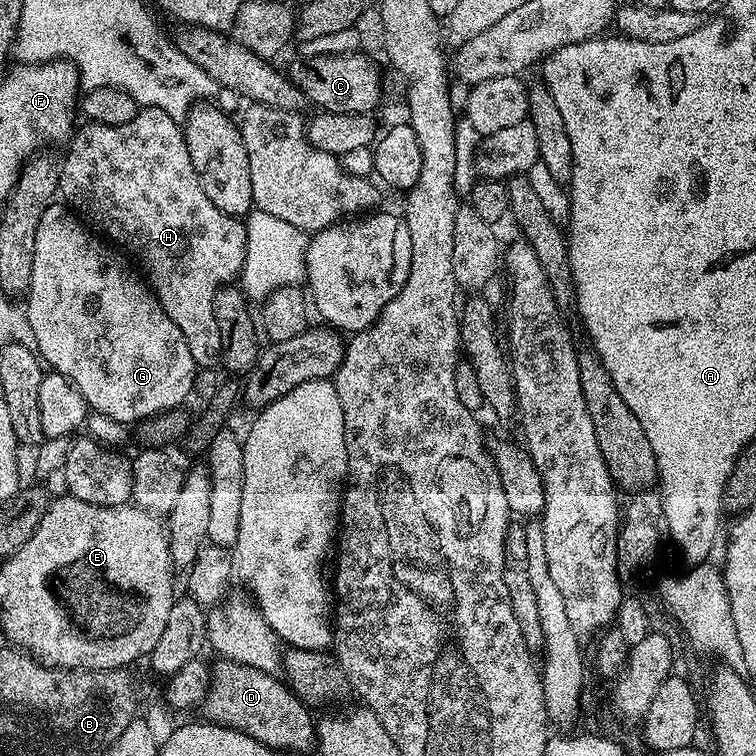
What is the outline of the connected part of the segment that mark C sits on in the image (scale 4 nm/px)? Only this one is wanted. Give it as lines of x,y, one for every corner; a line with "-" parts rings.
360,50
339,51
332,55
311,56
309,58
291,54
283,57
284,76
304,93
309,101
317,104
317,109
325,112
371,113
372,107
380,100
380,88
368,69
368,60

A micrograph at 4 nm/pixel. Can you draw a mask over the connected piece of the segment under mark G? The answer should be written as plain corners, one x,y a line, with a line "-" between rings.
53,202
46,210
46,214
42,214
42,222
38,222
38,234
34,238
34,274
26,293
26,299
28,299
26,311
30,330
34,330
36,339
34,348
39,359
51,371
61,372
66,378
70,378
78,386
78,390
82,390
82,398
86,398
89,409
93,413
101,412
102,415
109,416
110,419
117,420
120,424
133,423
132,425
135,425
141,420
148,419
149,416
156,416
160,412
167,411
169,408
181,407
185,403
183,400
188,395
190,397
193,395
198,371
194,358
190,358
190,346
186,346
186,338
182,338
182,330
178,326
174,326
174,322
170,322
170,314
166,314
164,307
157,302
156,293
145,283
141,273
135,267
132,269
123,260
125,257
115,247
105,243
99,235
91,236
76,219
78,216
75,211
69,210
63,203

